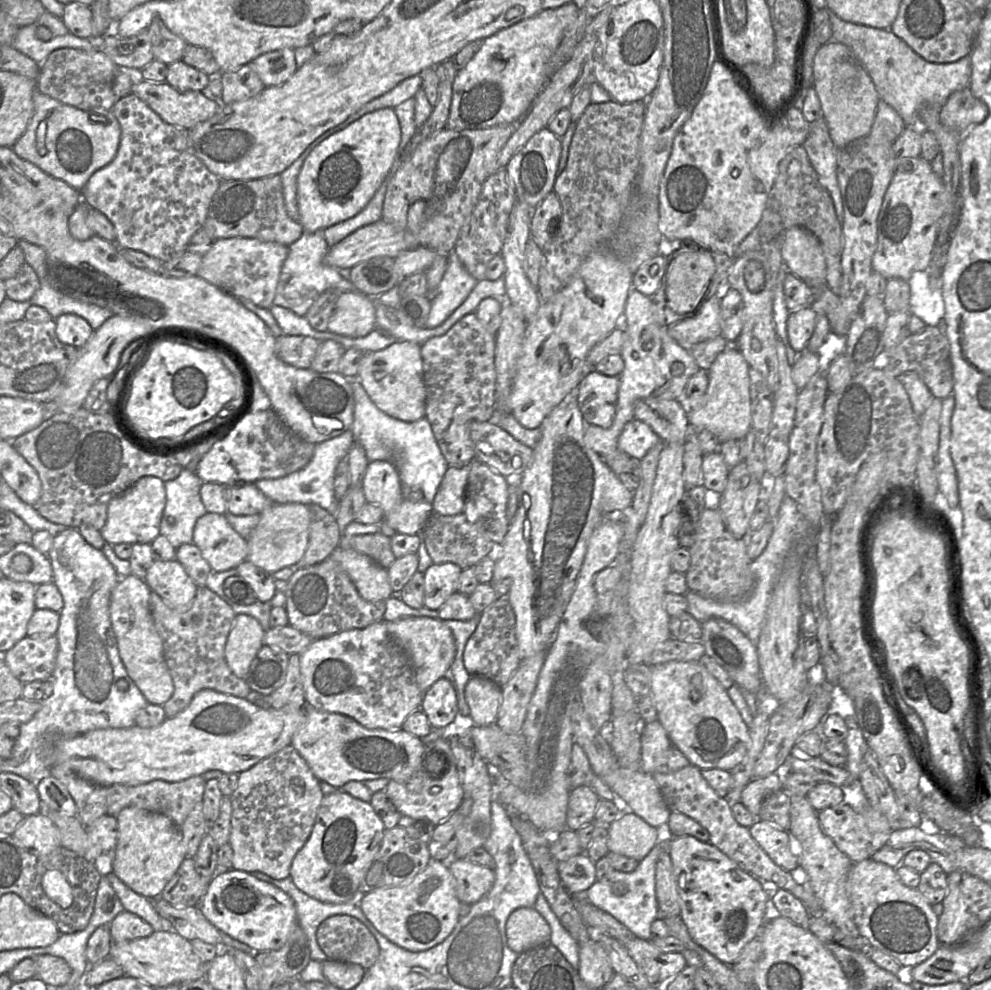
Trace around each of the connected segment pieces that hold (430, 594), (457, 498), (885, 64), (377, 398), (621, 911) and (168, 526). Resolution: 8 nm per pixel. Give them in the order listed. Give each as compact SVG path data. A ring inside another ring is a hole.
M432 563L424 572L424 607L438 611L449 596L457 592L461 571L462 569L455 563Z
M471 462L461 467L448 466L433 500L434 512L444 516L463 513L470 469Z
M829 12L829 19L832 26L831 41L845 44L851 49L873 81L879 99L901 115L907 128L922 131L918 119L921 108L943 107L951 94L969 88L972 72L970 54L953 63L931 63L918 56L890 29L847 22L833 12Z
M397 340L382 350L365 352L357 374L377 408L405 422L414 422L425 417L426 389L420 346L415 342Z
M659 832L659 842L653 847L648 855L639 862L637 868L630 872L612 871L601 880L597 880L584 894L584 899L595 907L610 914L617 921L627 927L634 936L643 940L651 940L651 925L658 918L658 902L656 897L656 864L660 854L668 851L670 841L674 836ZM621 882L626 885L624 895L615 895L612 887L614 883Z
M185 468L176 479L164 482L166 505L160 523L160 534L166 537L175 549L183 544L193 543L195 524L201 516L207 513L200 496L202 483L195 472Z

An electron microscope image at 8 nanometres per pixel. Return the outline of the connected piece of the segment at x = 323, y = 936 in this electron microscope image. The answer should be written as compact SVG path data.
M334 915L317 930L317 942L328 960L356 964L365 970L379 957L379 945L367 927L349 915Z

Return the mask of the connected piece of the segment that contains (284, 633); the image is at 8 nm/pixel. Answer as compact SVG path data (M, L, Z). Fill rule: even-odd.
M286 625L284 627L270 628L265 632L263 644L271 648L280 649L289 656L301 654L314 641L310 636Z

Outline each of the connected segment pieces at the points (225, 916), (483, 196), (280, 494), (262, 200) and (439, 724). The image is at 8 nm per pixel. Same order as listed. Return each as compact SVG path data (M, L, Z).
M233 869L212 877L198 908L216 928L255 952L280 949L297 922L295 905L289 895L251 873Z
M501 168L492 173L484 182L478 201L468 220L462 226L453 249L465 269L477 281L484 278L487 263L502 251L510 213L515 203L515 186L506 169Z
M347 430L337 437L316 444L313 457L304 468L281 478L261 479L254 484L274 503L317 504L335 516L339 502L334 494L334 474L337 465L348 456L354 443L352 431Z
M281 176L252 180L224 180L216 191L202 228L212 240L242 237L257 238L290 246L304 233L303 226L287 213Z
M449 677L440 678L424 693L420 709L427 715L432 729L446 728L452 723L460 726L457 692Z

